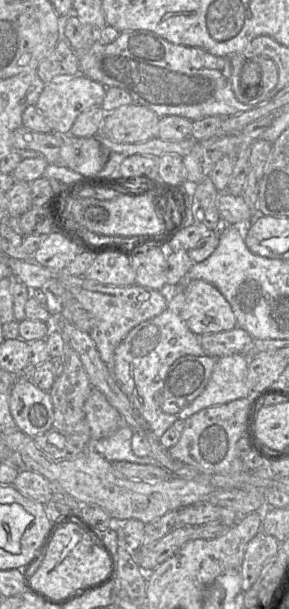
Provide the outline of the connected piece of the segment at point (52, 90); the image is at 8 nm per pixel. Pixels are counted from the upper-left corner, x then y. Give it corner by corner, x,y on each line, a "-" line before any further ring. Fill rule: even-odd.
79,73
75,76
58,76
45,83
36,108
45,118
53,133
70,134
76,118
87,109
100,106
106,94
106,87

